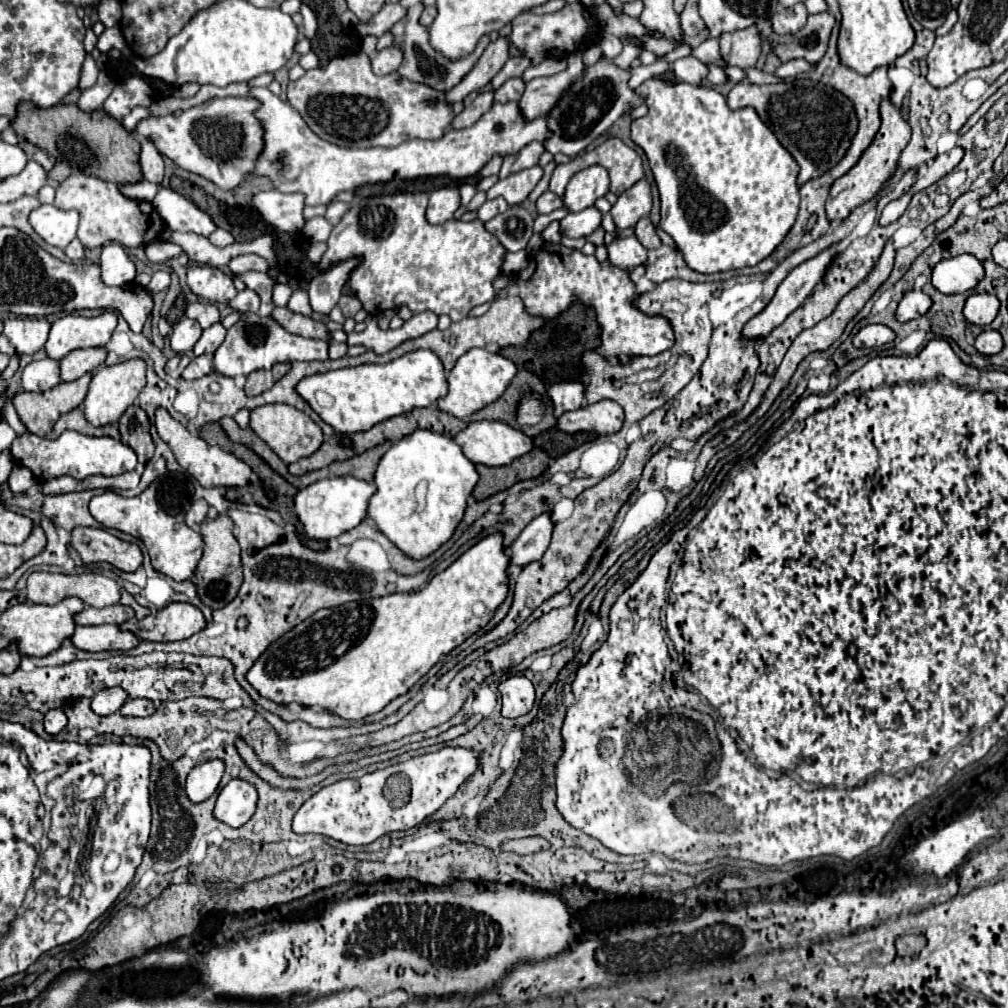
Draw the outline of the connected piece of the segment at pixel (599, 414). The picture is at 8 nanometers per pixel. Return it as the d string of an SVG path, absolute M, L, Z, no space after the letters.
M601 400L557 418L557 428L563 432L597 432L613 434L623 426L623 408L617 402Z

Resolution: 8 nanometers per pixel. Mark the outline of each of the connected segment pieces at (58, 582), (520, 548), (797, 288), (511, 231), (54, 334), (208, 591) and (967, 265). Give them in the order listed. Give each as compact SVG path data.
M31 572L29 578L27 578L27 590L25 592L27 592L27 600L31 600L35 604L57 604L63 598L77 596L87 606L105 608L105 606L111 606L111 604L119 602L121 588L117 586L117 582L113 578L107 578L107 576L95 574L95 572L75 574L75 576L69 576L69 574L51 574L51 572Z
M549 512L529 522L525 530L519 534L519 538L511 544L511 564L527 566L539 560L551 542L551 532L553 532L553 520Z
M833 244L833 246L829 246L827 250L819 252L815 258L811 258L811 260L799 264L797 268L793 268L793 270L789 272L789 276L779 284L779 288L777 288L773 300L765 306L765 310L763 310L761 314L757 314L755 318L751 318L751 320L745 324L745 328L743 328L743 336L745 336L745 338L765 338L765 336L767 336L773 328L777 328L777 326L779 326L779 324L781 324L781 322L783 322L793 310L801 308L803 302L813 294L815 286L823 280L827 268L829 268L829 264L831 264L831 260L835 258L835 248L837 248L837 246Z
M509 206L509 210L485 222L485 230L497 236L505 250L517 252L527 246L533 234L533 218L523 206Z
M103 312L97 318L83 318L67 314L51 324L45 352L53 360L61 360L77 348L103 348L117 326L113 312Z
M221 514L215 520L205 520L201 524L201 536L205 540L205 550L203 550L201 562L195 570L193 584L197 586L197 592L199 592L199 598L203 600L203 604L207 604L211 610L219 610L237 596L239 586L243 582L239 542L233 536L233 520L227 514Z
M959 254L937 262L931 272L931 282L941 294L963 294L973 290L983 276L983 264L973 254Z

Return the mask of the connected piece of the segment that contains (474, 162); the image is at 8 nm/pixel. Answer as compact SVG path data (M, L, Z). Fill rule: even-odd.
M249 86L249 96L259 100L259 108L253 114L265 130L265 146L251 176L269 178L275 190L305 194L309 206L327 206L339 192L355 190L363 184L389 182L397 176L401 180L421 176L475 176L495 154L515 154L529 142L543 142L551 136L543 118L525 122L515 102L493 102L493 106L471 128L451 128L435 142L407 140L395 148L343 148L319 138L293 106L283 102L269 88Z

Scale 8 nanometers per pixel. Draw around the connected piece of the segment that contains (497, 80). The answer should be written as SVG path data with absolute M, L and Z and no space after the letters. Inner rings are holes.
M509 58L507 62L505 62L505 66L497 72L497 76L491 80L491 84L493 84L493 88L499 88L505 80L509 80L509 78L513 78L513 76L517 76L517 78L521 78L523 76L523 72L531 66L533 62L529 60L529 58Z

